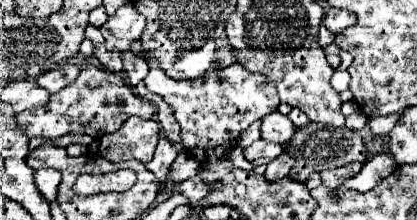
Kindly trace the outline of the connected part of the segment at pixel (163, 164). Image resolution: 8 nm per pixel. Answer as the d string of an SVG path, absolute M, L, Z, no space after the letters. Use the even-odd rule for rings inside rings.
M162 135L158 141L158 149L154 153L154 159L148 163L148 169L158 177L160 185L166 183L168 169L170 169L172 161L176 159L176 155L178 155L178 149L176 149L174 141L170 141L166 135Z

